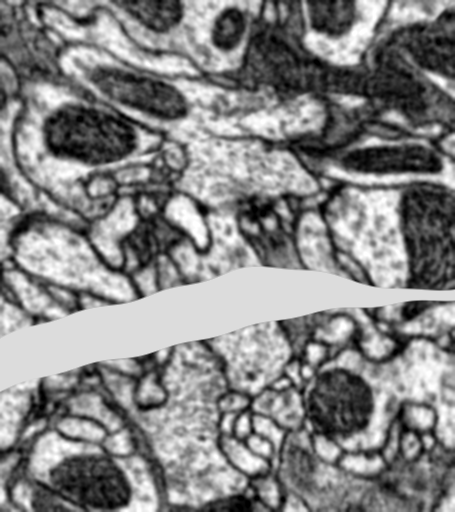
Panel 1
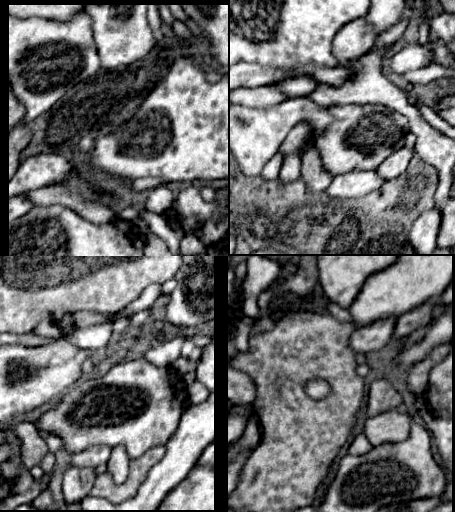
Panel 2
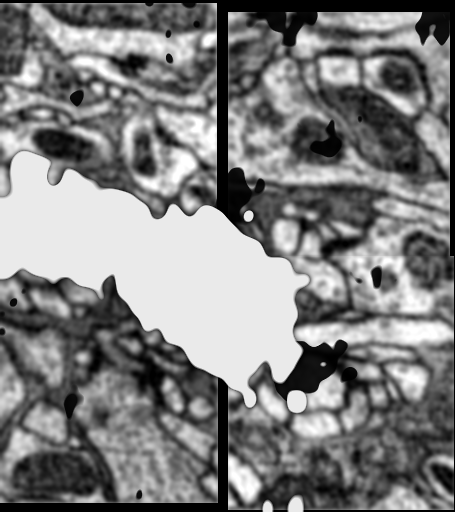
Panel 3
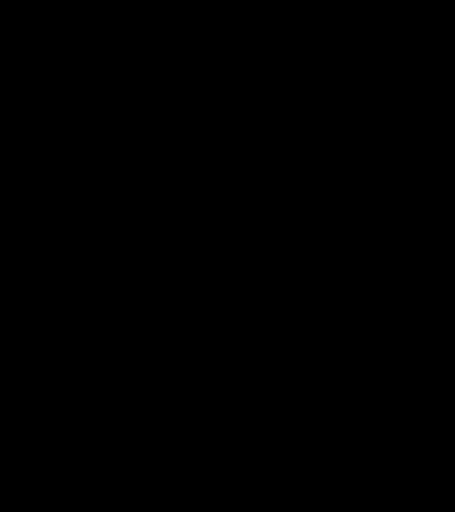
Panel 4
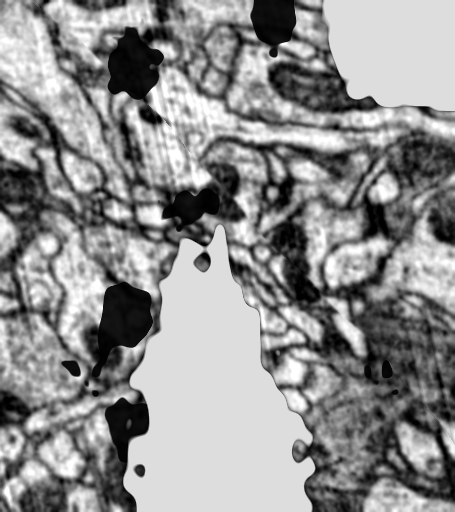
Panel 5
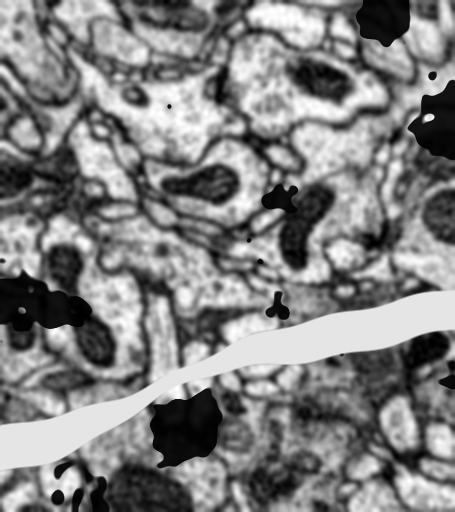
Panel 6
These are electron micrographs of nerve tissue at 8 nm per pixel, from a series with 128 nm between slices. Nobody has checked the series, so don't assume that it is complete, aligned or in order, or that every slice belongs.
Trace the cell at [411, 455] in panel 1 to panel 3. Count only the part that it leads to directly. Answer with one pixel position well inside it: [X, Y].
[380, 399]

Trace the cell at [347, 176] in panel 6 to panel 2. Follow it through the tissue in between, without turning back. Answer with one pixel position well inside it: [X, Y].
[352, 41]

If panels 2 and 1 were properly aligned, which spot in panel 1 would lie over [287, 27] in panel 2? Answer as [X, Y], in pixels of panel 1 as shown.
[412, 273]

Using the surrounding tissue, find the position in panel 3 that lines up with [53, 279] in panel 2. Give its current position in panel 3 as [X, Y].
[145, 25]

